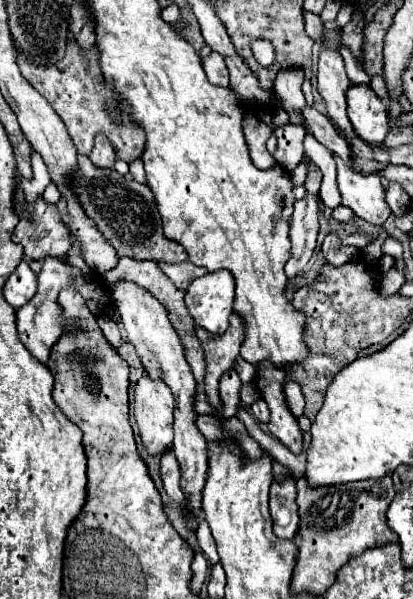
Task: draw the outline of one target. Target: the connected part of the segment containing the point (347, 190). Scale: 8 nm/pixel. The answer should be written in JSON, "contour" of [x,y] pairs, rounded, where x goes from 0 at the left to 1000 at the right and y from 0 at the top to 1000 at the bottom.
{"contour":[[[826,264],[816,270],[816,307],[831,327],[831,341],[850,344],[860,361],[898,371],[898,374],[932,374],[947,357],[947,347],[932,337],[932,314],[918,304],[913,290],[874,294],[860,284],[845,284]]]}

